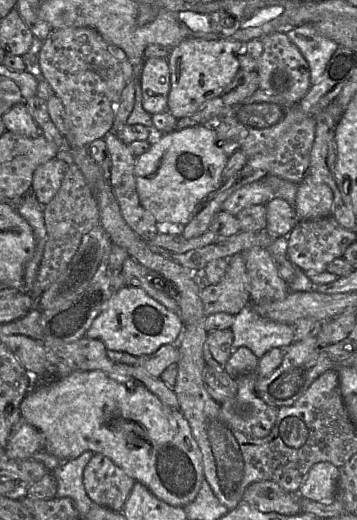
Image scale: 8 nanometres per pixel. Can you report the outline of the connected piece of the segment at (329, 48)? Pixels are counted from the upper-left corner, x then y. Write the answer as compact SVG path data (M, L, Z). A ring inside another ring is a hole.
M314 24L297 26L288 31L287 35L308 62L311 86L320 83L326 66L339 45L320 34Z

